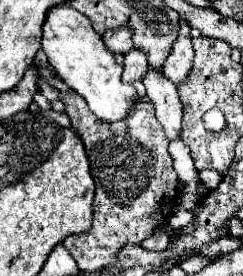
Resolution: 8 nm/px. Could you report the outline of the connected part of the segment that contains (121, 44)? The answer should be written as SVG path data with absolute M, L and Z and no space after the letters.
M132 27L110 29L102 35L102 39L112 53L126 53L132 49Z

